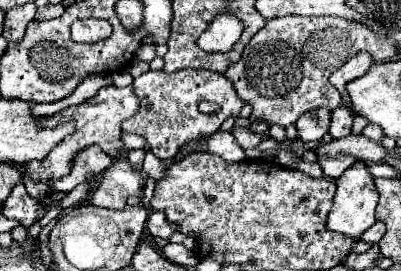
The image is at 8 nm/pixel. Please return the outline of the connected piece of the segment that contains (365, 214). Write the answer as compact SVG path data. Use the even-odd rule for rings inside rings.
M356 161L336 181L334 207L330 211L326 227L330 227L332 231L338 231L338 233L344 233L344 235L350 235L350 237L358 239L376 221L374 219L376 203L378 203L378 191L374 189L374 177L370 175L370 169L368 169L368 165L364 161Z

